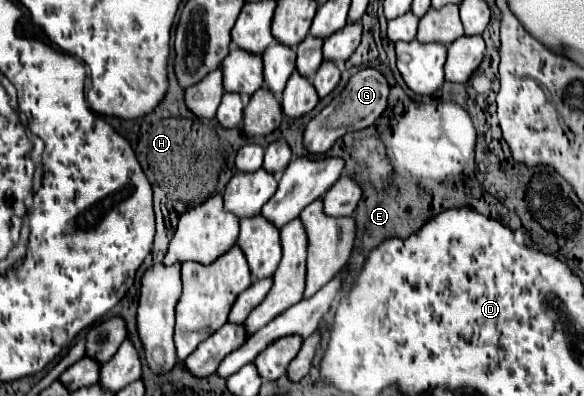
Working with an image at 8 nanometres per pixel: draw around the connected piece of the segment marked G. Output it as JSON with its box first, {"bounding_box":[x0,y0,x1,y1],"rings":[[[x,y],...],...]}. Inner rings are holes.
{"bounding_box":[304,66,390,154],"rings":[[[368,66],[358,70],[348,80],[348,84],[340,92],[340,96],[336,96],[322,112],[318,112],[308,122],[306,132],[304,132],[304,146],[308,148],[308,152],[310,154],[324,154],[344,134],[358,132],[358,130],[372,126],[376,122],[376,118],[380,118],[380,114],[388,108],[388,94],[390,94],[390,86],[388,86],[388,80],[384,78],[384,74],[380,70],[368,68]]]}

